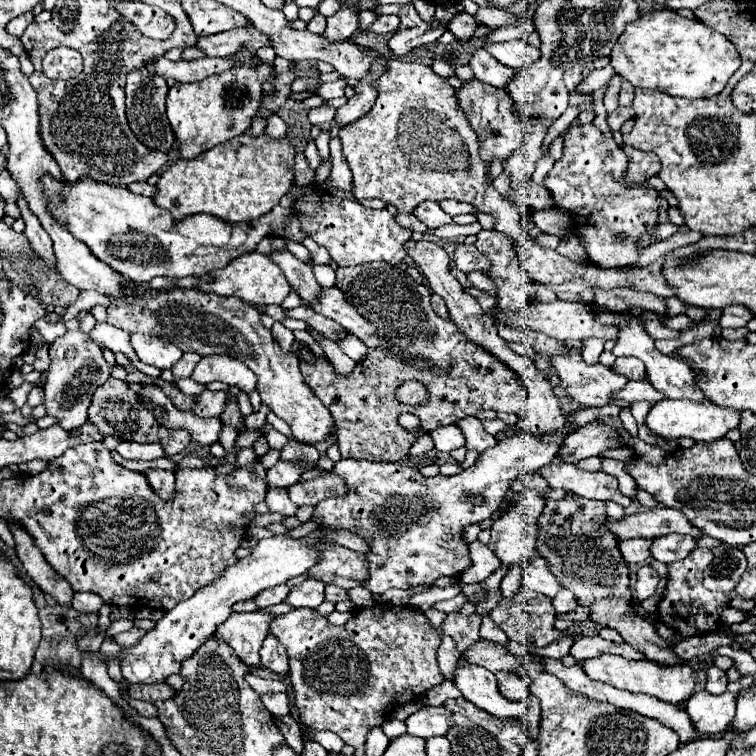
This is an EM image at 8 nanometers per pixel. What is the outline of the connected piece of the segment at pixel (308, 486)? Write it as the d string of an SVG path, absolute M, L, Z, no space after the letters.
M324 472L314 480L308 482L296 482L288 488L290 500L296 506L304 504L318 504L330 496L344 496L348 492L344 478L336 476L334 472Z

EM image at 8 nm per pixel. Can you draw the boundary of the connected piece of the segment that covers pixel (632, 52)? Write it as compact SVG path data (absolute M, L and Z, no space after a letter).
M654 8L652 12L640 16L632 24L626 24L624 32L612 48L610 64L614 72L628 80L634 88L658 90L668 96L680 98L710 98L720 94L730 76L740 68L740 54L730 40L726 40L720 32L714 32L712 28L700 24L700 20L682 18L670 8Z

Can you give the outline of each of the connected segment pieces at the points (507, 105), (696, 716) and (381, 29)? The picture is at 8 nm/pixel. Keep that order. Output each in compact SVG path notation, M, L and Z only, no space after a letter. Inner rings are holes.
M472 80L472 82L464 82L462 90L458 90L458 102L460 102L470 126L478 132L480 152L482 152L486 164L490 164L492 158L506 160L512 152L516 152L516 148L520 146L516 140L522 138L520 134L524 134L524 130L518 128L518 120L516 120L516 114L512 108L514 100L508 96L508 92L492 88L488 84L480 84L478 80Z
M706 690L696 692L686 702L686 712L690 714L696 730L700 736L706 734L718 734L728 730L728 726L734 720L736 710L736 694L724 692L724 694L710 694Z
M390 14L390 16L378 16L378 20L370 26L370 30L372 30L372 32L376 32L376 34L386 36L386 34L396 32L396 28L398 28L398 26L400 26L400 18L398 18L398 16L394 16L394 14Z

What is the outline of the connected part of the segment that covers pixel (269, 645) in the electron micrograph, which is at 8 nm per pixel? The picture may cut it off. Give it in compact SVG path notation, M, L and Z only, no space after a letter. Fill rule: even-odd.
M268 636L262 644L262 650L260 650L260 656L262 656L262 666L266 666L268 670L272 672L278 672L278 674L288 674L288 652L286 648L278 642L276 636Z

